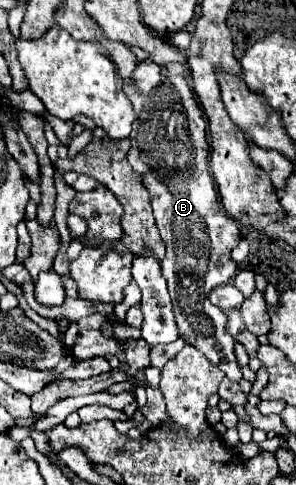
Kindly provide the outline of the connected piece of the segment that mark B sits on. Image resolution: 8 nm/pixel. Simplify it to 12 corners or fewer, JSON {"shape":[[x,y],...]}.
{"shape":[[188,64],[126,92],[130,166],[166,244],[180,338],[242,372],[208,290],[236,276],[238,224],[208,168]]}

